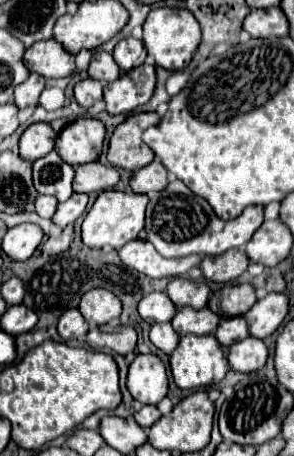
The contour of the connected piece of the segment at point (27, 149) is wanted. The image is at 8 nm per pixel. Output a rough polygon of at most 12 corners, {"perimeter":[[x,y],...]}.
{"perimeter":[[31,124],[19,140],[19,156],[35,162],[53,150],[57,132]]}

